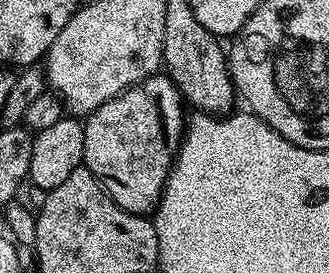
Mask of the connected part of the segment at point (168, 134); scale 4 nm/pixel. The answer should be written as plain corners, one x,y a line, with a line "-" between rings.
155,73
85,116
83,164
98,178
102,188
110,194
112,202
120,205
120,209
133,215
149,216
157,207
184,134
182,107
184,100
173,81
165,74

